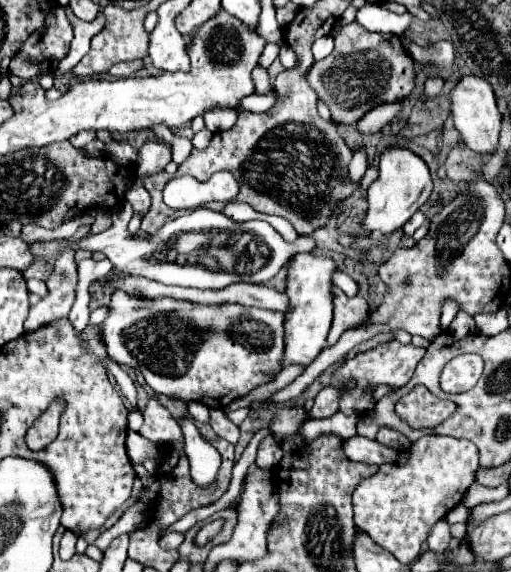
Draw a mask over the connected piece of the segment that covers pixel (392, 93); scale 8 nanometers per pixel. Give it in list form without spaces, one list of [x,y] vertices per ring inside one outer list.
[[[353,21],[341,27],[335,37],[333,53],[311,67],[307,81],[329,105],[331,115],[335,115],[335,123],[349,127],[371,111],[371,107],[409,97],[415,87],[415,65],[397,35],[371,33]]]

